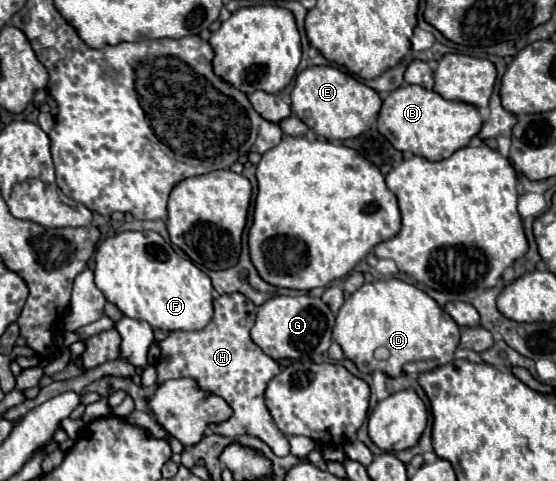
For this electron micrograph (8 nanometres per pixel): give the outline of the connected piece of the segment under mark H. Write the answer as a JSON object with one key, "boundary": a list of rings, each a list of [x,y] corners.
{"boundary":[[[229,293],[213,299],[213,309],[213,319],[201,331],[171,331],[163,341],[157,341],[161,349],[161,357],[155,361],[157,387],[169,379],[195,379],[201,391],[225,399],[225,403],[233,409],[229,419],[209,423],[213,433],[223,437],[259,437],[273,449],[275,455],[283,457],[289,453],[289,441],[275,427],[263,397],[267,383],[279,373],[279,365],[265,355],[249,335],[255,323],[255,305],[241,293]]]}

